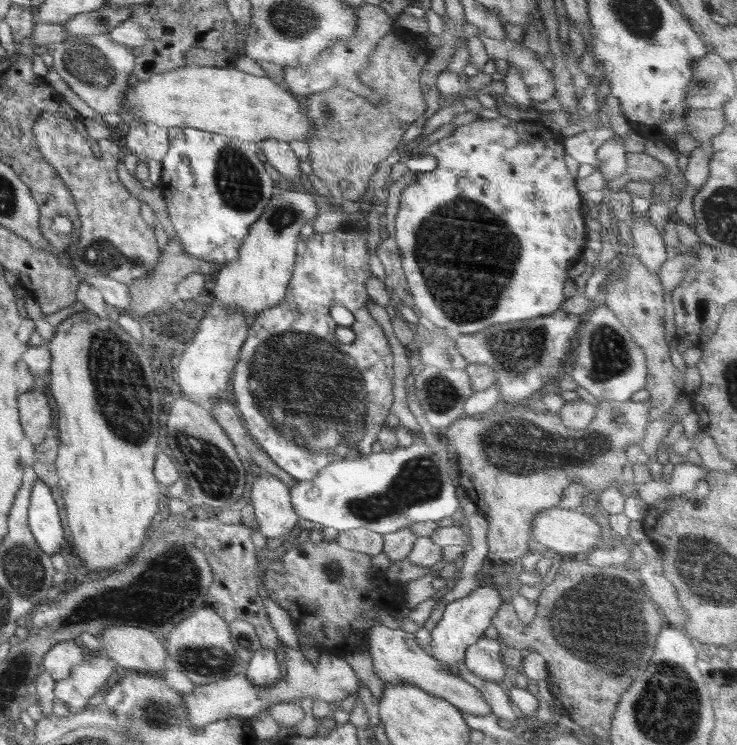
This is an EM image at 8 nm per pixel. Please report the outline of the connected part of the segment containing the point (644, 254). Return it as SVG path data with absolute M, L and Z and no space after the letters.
M634 211L634 220L631 226L633 252L640 262L658 275L660 268L667 261L671 251L665 245L662 234L649 220L649 216L640 216Z

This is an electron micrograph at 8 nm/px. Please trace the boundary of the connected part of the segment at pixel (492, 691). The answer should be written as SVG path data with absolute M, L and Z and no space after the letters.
M458 662L458 676L472 686L475 686L484 696L484 700L489 704L491 713L498 718L506 718L512 723L512 729L518 725L518 718L514 715L514 710L510 705L508 693L504 692L502 686L497 682L487 681L476 674L472 674L462 662Z

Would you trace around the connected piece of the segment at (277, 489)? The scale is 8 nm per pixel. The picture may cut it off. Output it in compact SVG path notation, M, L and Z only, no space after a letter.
M260 473L250 492L259 531L267 538L286 538L296 524L302 523L292 507L288 486L276 476Z

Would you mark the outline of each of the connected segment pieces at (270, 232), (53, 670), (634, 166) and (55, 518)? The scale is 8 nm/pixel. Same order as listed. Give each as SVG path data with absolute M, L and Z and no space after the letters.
M283 182L260 218L250 226L250 232L238 250L238 258L219 268L214 299L221 301L230 313L239 313L249 319L277 306L285 298L291 280L300 230L307 222L314 222L316 216L318 208L313 196L300 183Z
M74 640L58 643L44 655L43 668L55 681L66 680L72 674L72 670L78 664L82 664L90 654L91 652L85 646L78 646Z
M627 153L626 172L622 176L606 184L611 192L617 192L624 188L627 182L644 180L654 183L658 178L664 178L667 174L667 166L658 159L646 153Z
M36 479L28 507L28 526L36 544L50 556L60 553L61 546L66 544L58 509L48 485Z

